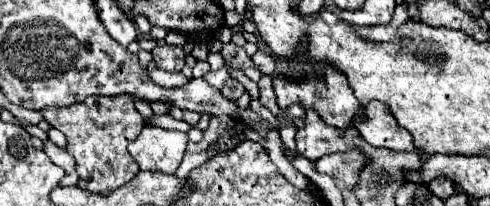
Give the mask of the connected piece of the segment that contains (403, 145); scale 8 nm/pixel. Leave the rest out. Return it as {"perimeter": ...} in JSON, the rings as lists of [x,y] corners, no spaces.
{"perimeter":[[[370,102],[366,106],[360,106],[364,114],[356,118],[356,128],[362,134],[362,138],[376,146],[376,148],[390,148],[398,152],[412,152],[412,136],[404,128],[398,126],[396,118],[392,116],[390,108],[382,102]]]}

